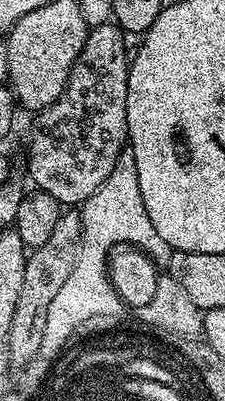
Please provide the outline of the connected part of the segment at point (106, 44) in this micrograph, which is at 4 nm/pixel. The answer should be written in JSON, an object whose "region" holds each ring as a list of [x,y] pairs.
{"region":[[[99,21],[88,30],[87,40],[81,49],[81,53],[77,57],[77,61],[73,65],[73,69],[69,73],[69,81],[65,85],[65,89],[61,93],[61,97],[57,97],[57,101],[53,101],[53,105],[49,105],[45,110],[38,112],[34,116],[35,124],[31,127],[31,144],[27,147],[27,171],[31,174],[31,179],[35,182],[34,186],[40,191],[49,193],[49,197],[53,197],[61,205],[81,205],[93,193],[97,193],[97,189],[101,185],[101,181],[105,181],[105,177],[109,177],[109,173],[113,173],[113,169],[117,165],[117,157],[121,157],[121,153],[128,146],[127,138],[127,69],[129,66],[129,51],[127,55],[127,39],[128,36],[124,31],[111,21]]]}

